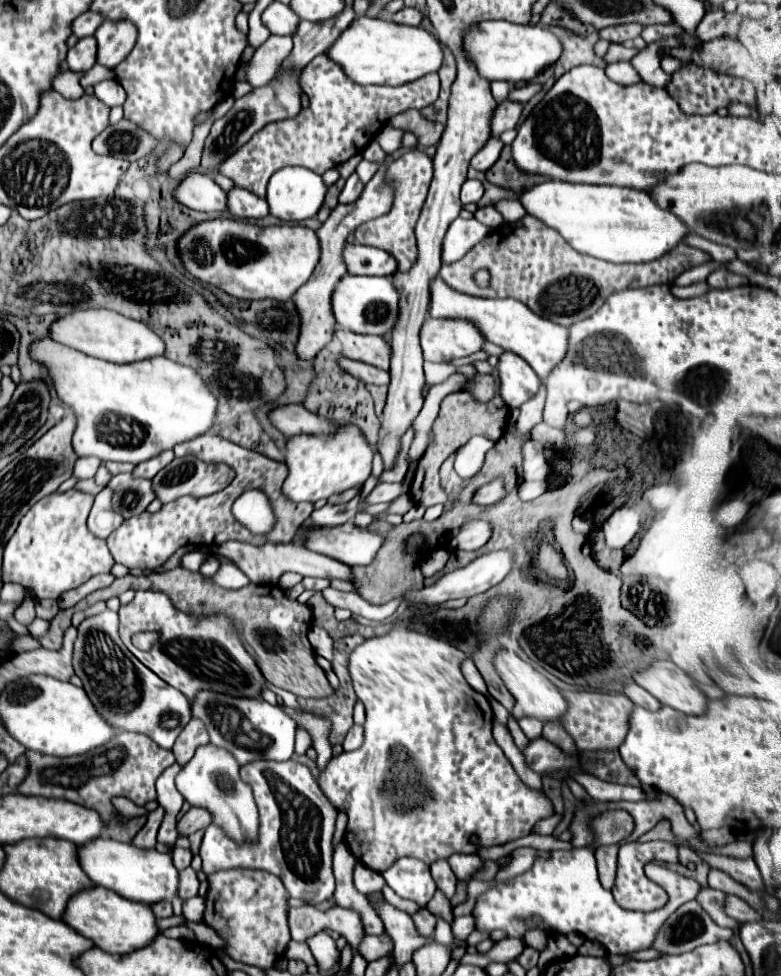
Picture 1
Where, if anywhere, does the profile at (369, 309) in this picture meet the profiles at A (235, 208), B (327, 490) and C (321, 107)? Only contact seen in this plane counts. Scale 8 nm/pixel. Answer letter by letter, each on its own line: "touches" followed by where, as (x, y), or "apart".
A: apart
B: apart
C: apart

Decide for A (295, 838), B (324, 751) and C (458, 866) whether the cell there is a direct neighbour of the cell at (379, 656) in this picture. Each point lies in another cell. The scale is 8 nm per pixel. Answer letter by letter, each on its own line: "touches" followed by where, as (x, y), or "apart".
A: touches (326, 795)
B: touches (327, 764)
C: touches (461, 853)

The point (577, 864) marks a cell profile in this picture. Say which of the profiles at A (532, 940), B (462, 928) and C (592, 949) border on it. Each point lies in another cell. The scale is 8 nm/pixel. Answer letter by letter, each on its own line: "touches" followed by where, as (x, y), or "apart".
A: touches (537, 929)
B: touches (474, 920)
C: touches (592, 941)

